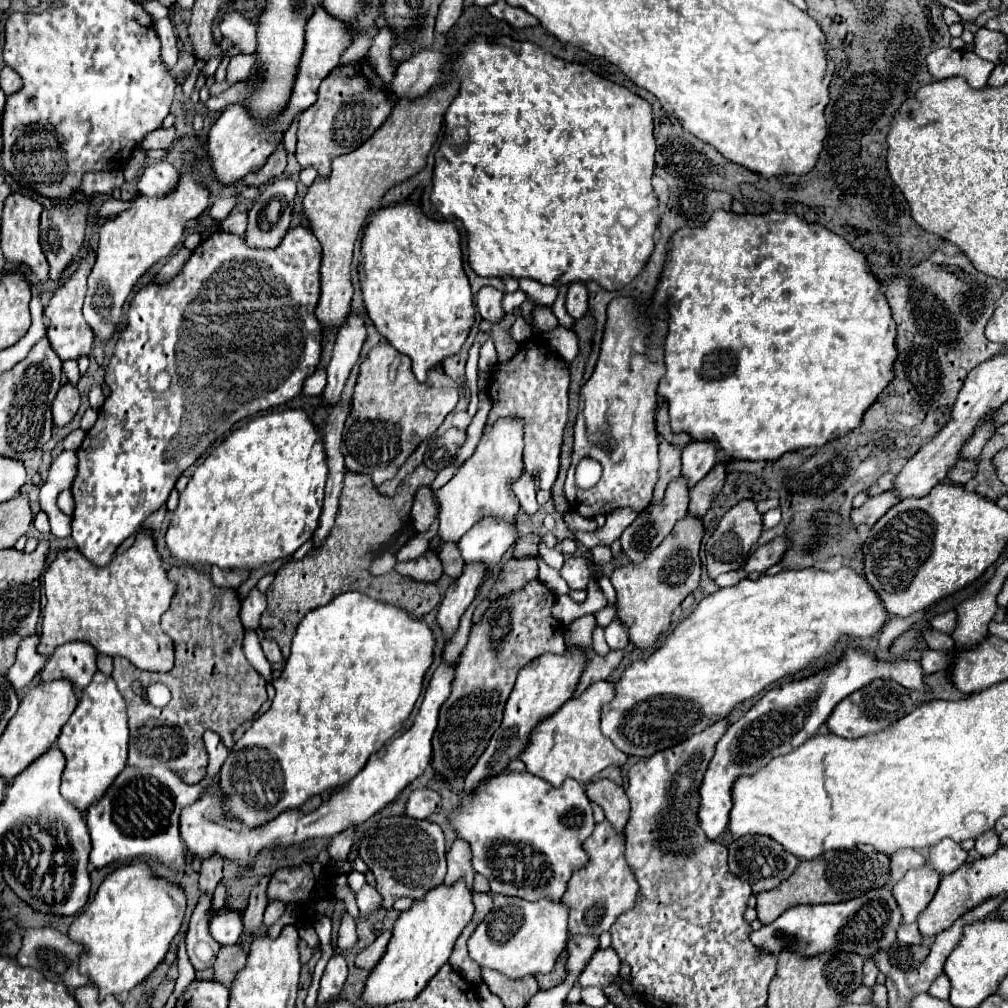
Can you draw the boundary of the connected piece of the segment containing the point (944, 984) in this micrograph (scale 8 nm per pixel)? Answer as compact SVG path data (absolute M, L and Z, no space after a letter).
M941 974L929 988L931 996L937 996L939 1000L947 1000L949 998L949 980L945 974Z

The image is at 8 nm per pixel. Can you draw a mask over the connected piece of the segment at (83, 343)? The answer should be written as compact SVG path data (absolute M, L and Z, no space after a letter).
M89 250L81 258L77 270L69 276L69 280L65 284L61 284L57 288L57 292L51 296L51 300L45 308L45 316L51 320L51 326L47 330L47 338L51 340L51 346L59 354L61 360L77 360L81 354L89 354L93 348L93 342L95 342L91 326L83 320L83 312L81 312L85 292L87 292L87 276L93 268L93 262L95 262L95 254L93 254L93 250Z

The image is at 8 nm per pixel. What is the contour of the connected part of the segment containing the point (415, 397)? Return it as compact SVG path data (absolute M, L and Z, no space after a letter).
M391 344L375 346L361 364L353 392L353 408L345 422L345 466L351 472L369 474L375 486L393 478L417 444L435 434L445 416L455 408L457 400L459 388L441 368L433 368L425 382L417 382L407 356L391 348Z

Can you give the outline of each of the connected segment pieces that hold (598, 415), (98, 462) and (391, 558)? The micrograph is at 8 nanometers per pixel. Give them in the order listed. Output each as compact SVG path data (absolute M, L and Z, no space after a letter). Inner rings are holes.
M619 296L609 302L599 360L591 378L581 386L579 392L571 468L565 480L565 496L573 506L571 510L585 518L609 514L623 506L641 512L653 500L653 490L659 480L659 436L655 430L655 412L657 384L665 374L665 334L665 310L661 310L651 322L645 312L637 310L637 300L633 296ZM585 456L597 460L603 466L601 480L597 486L587 490L575 484L575 468Z
M293 226L287 230L287 234L283 236L281 244L277 248L269 248L269 250L261 250L261 248L249 248L245 244L245 234L229 234L229 232L213 232L211 236L207 236L191 254L191 258L185 262L185 266L177 272L175 278L171 278L167 284L147 284L143 288L139 288L129 304L127 310L127 322L125 328L119 334L119 340L115 344L115 352L113 358L107 364L105 370L105 384L109 386L111 394L105 400L103 408L99 410L99 418L95 422L95 426L87 432L85 440L81 442L79 450L77 450L77 458L79 458L79 470L75 476L75 482L71 486L73 498L75 498L75 514L73 514L73 540L77 544L77 550L91 560L95 566L107 566L109 560L113 558L113 552L117 550L117 546L129 538L131 534L135 534L143 520L153 514L159 506L163 506L171 494L171 490L175 488L177 478L225 432L229 432L237 420L243 420L251 414L259 414L265 412L273 406L281 406L289 400L293 400L301 388L305 378L309 378L319 360L321 360L321 340L323 340L323 326L319 324L319 318L315 316L315 308L319 302L319 292L321 292L321 284L319 284L319 266L321 266L321 244L319 240L313 236L313 232L305 226ZM221 296L241 296L239 300L229 300L229 298L221 298ZM159 370L167 370L171 374L171 386L165 392L155 392L149 384L153 382L153 378L159 374Z
M385 550L381 556L377 556L377 558L373 560L373 564L371 564L371 574L381 576L381 574L393 570L395 562L397 562L397 560L395 560L395 554L393 554L391 550Z

